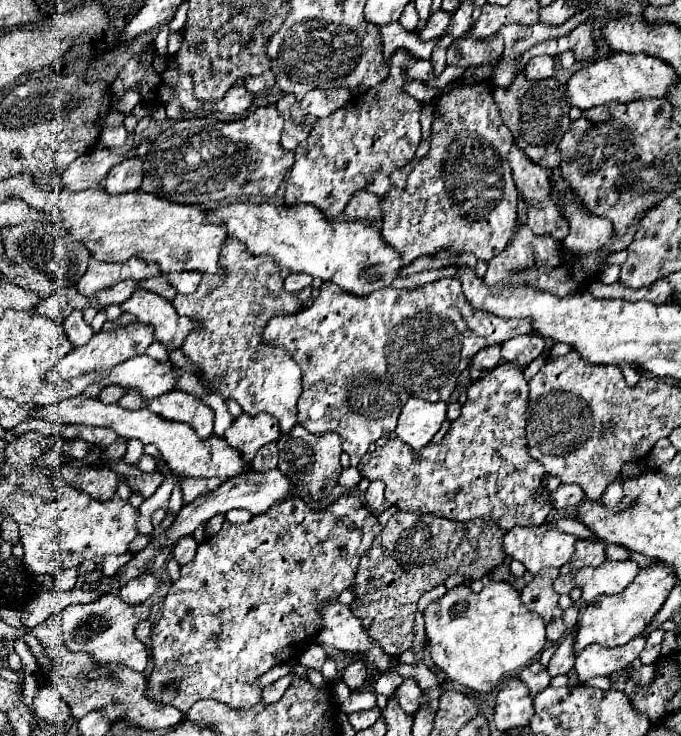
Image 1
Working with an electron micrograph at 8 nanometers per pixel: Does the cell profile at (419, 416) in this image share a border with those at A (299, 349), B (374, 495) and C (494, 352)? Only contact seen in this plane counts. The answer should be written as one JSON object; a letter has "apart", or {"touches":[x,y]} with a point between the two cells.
{"A":{"touches":[422,399]},"B":"apart","C":"apart"}

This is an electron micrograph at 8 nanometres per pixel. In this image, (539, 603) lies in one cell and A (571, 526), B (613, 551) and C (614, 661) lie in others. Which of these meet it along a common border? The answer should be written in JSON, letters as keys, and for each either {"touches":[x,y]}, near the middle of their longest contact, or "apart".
{"A":"apart","B":"apart","C":"apart"}

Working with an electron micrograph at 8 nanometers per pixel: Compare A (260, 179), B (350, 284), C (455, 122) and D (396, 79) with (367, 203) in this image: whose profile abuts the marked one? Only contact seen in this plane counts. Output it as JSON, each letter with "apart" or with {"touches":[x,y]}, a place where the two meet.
{"A":"apart","B":{"touches":[360,220]},"C":{"touches":[380,207]},"D":{"touches":[360,190]}}

